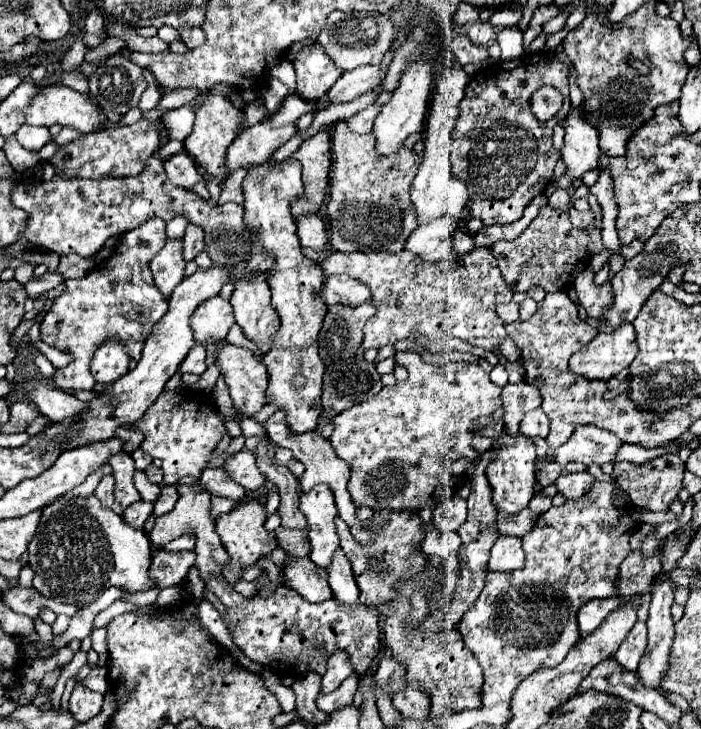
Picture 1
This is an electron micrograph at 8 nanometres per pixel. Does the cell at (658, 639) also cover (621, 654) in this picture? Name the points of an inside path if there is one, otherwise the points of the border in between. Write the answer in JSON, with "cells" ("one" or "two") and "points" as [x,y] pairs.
{"cells":"two","points":[[637,672],[638,664],[640,663],[641,657],[645,654],[648,645],[648,627],[646,626],[646,622]]}

